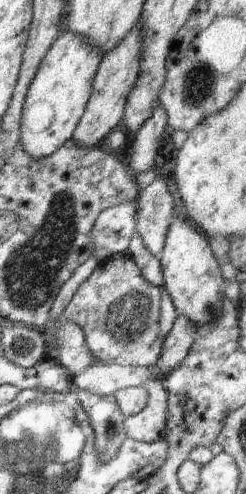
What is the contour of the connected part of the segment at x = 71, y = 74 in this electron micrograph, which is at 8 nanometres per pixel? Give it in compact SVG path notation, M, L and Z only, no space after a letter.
M70 30L61 33L48 50L46 57L40 63L40 67L30 84L23 105L21 126L19 127L21 136L19 143L21 148L35 160L50 157L58 151L63 143L72 140L74 130L84 113L86 104L91 96L93 79L102 59L102 53L89 40L84 39Z

